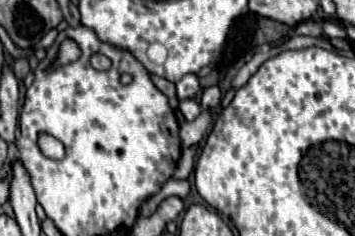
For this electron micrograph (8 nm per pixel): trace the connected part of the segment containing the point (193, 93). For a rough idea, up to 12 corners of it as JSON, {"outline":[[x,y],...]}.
{"outline":[[186,75],[176,83],[178,101],[198,99],[196,75]]}

